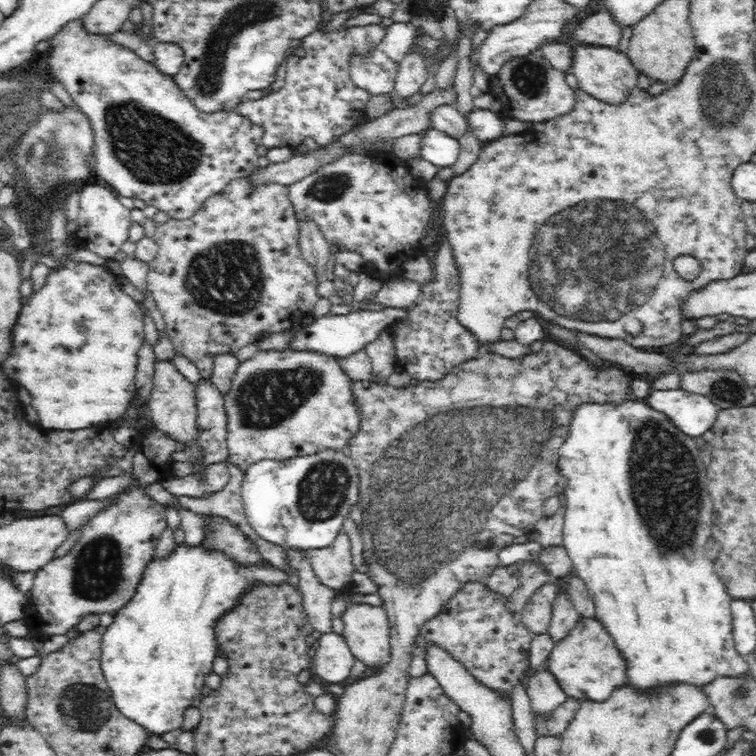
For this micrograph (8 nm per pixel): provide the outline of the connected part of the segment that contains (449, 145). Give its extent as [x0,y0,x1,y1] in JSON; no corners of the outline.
[419,128,460,168]

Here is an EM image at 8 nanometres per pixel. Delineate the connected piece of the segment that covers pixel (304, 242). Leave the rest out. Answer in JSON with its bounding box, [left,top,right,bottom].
[298,217,330,279]

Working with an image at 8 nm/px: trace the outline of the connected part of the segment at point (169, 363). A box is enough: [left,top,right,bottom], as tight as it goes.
[148,359,200,462]

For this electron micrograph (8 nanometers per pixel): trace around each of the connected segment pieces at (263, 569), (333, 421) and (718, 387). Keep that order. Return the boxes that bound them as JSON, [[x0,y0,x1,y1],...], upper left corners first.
[[101,543,290,735],[223,350,359,471],[680,368,754,409]]

